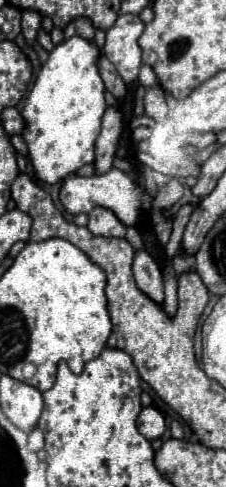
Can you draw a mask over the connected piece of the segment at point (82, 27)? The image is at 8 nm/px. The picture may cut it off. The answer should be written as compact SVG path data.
M77 18L65 28L63 34L65 34L65 38L79 36L79 38L85 38L85 40L93 40L95 38L95 28L91 26L91 22L87 18Z

